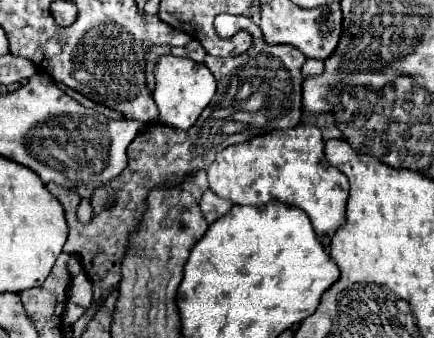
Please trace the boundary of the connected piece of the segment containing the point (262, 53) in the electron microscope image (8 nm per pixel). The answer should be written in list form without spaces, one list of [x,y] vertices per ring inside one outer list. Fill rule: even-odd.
[[[218,16],[214,20],[214,24],[218,26],[220,32],[226,34],[236,34],[238,30],[246,30],[252,34],[252,48],[240,56],[234,58],[214,58],[214,56],[206,56],[204,66],[208,66],[208,70],[214,74],[214,78],[218,80],[218,90],[212,98],[212,102],[208,104],[208,108],[200,114],[200,118],[196,120],[196,124],[190,130],[176,130],[176,128],[168,128],[164,124],[148,124],[148,128],[130,144],[128,148],[128,166],[122,170],[122,174],[112,180],[106,182],[104,186],[100,184],[96,188],[96,196],[94,196],[94,208],[96,208],[96,216],[88,222],[82,224],[76,218],[76,206],[78,206],[78,198],[72,198],[72,190],[56,186],[56,184],[48,184],[48,190],[60,200],[60,204],[66,210],[66,218],[68,218],[68,240],[64,244],[64,252],[66,254],[78,254],[82,258],[82,266],[84,272],[88,274],[88,278],[92,280],[94,286],[94,308],[100,308],[104,298],[108,296],[108,292],[112,292],[120,280],[122,280],[122,258],[126,256],[126,250],[130,246],[130,234],[134,230],[138,230],[140,220],[146,212],[146,200],[150,190],[154,190],[156,186],[180,186],[188,176],[192,176],[198,170],[206,170],[216,154],[232,144],[240,144],[244,140],[250,140],[254,136],[272,132],[272,130],[284,130],[284,128],[292,128],[296,124],[300,124],[300,116],[302,116],[302,78],[300,78],[300,68],[306,62],[306,56],[300,54],[296,48],[288,46],[288,44],[278,44],[278,46],[266,46],[262,42],[262,32],[260,28],[248,18],[248,16]],[[264,72],[272,72],[274,78],[262,76]],[[108,194],[116,194],[116,206],[114,208],[106,208],[106,200]]]

